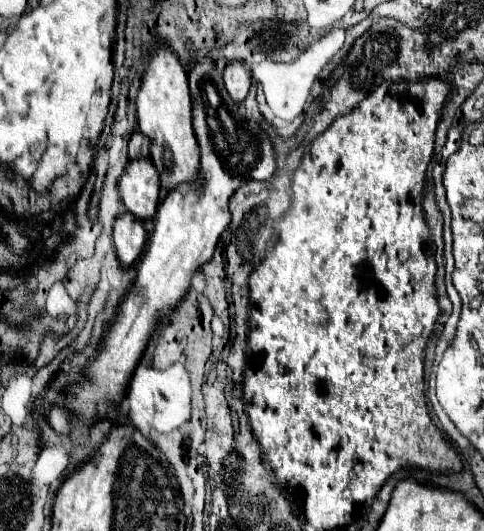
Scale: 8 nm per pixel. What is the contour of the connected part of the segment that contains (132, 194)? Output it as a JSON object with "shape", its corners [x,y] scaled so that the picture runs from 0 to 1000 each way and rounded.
{"shape":[[[312,298],[271,301],[250,328],[246,365],[258,392],[291,414],[316,411],[329,392],[329,328]]]}

